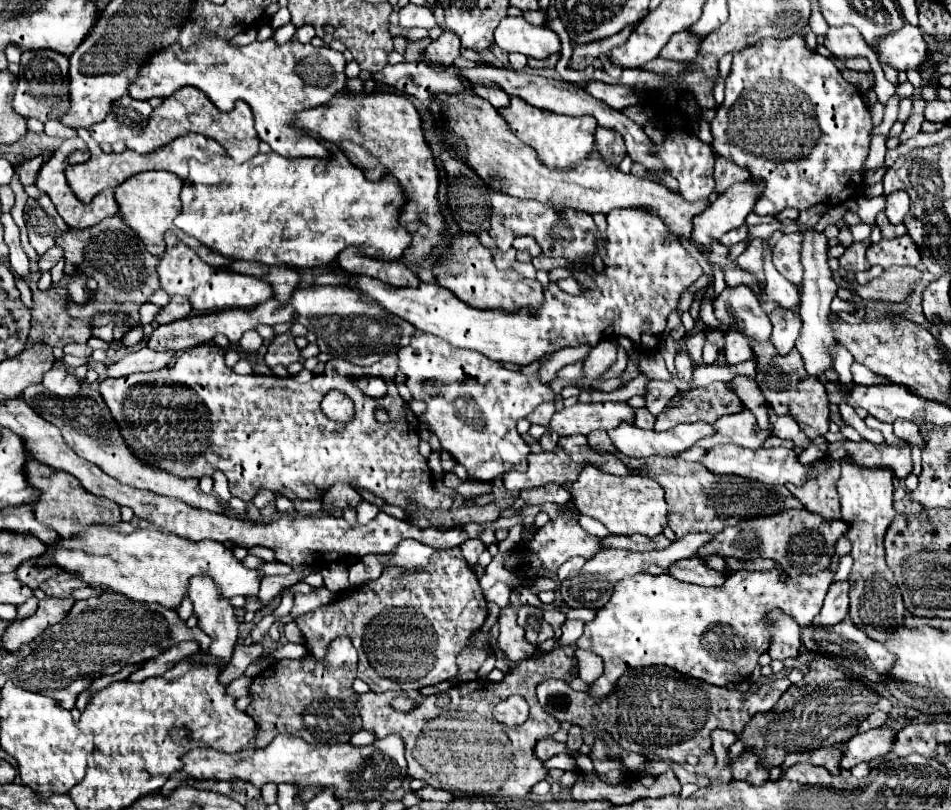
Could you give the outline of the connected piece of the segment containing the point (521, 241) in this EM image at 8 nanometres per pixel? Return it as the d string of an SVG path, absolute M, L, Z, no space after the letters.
M519 237L515 243L513 243L513 247L517 249L517 251L525 251L525 253L529 253L531 257L537 257L537 255L541 255L541 247L535 243L535 239L531 239L531 237Z

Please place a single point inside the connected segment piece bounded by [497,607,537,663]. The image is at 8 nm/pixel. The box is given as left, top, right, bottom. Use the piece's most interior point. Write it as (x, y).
(511, 642)

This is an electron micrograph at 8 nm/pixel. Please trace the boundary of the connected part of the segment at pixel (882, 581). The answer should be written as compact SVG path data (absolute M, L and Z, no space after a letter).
M841 459L843 473L837 481L837 491L841 497L841 517L845 523L849 523L847 539L851 541L851 557L853 557L853 569L849 575L849 619L873 641L885 643L895 633L895 625L905 621L905 605L901 591L895 583L893 571L885 563L885 547L883 539L887 533L887 527L895 519L893 509L893 473L887 469L861 469L851 467L847 459Z

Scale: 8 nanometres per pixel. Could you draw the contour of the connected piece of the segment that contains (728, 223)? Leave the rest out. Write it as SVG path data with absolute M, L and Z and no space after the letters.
M751 181L729 187L703 213L695 215L691 231L693 241L709 249L711 243L721 239L727 231L745 225L745 217L753 211L755 195L759 195L759 191L751 187Z

